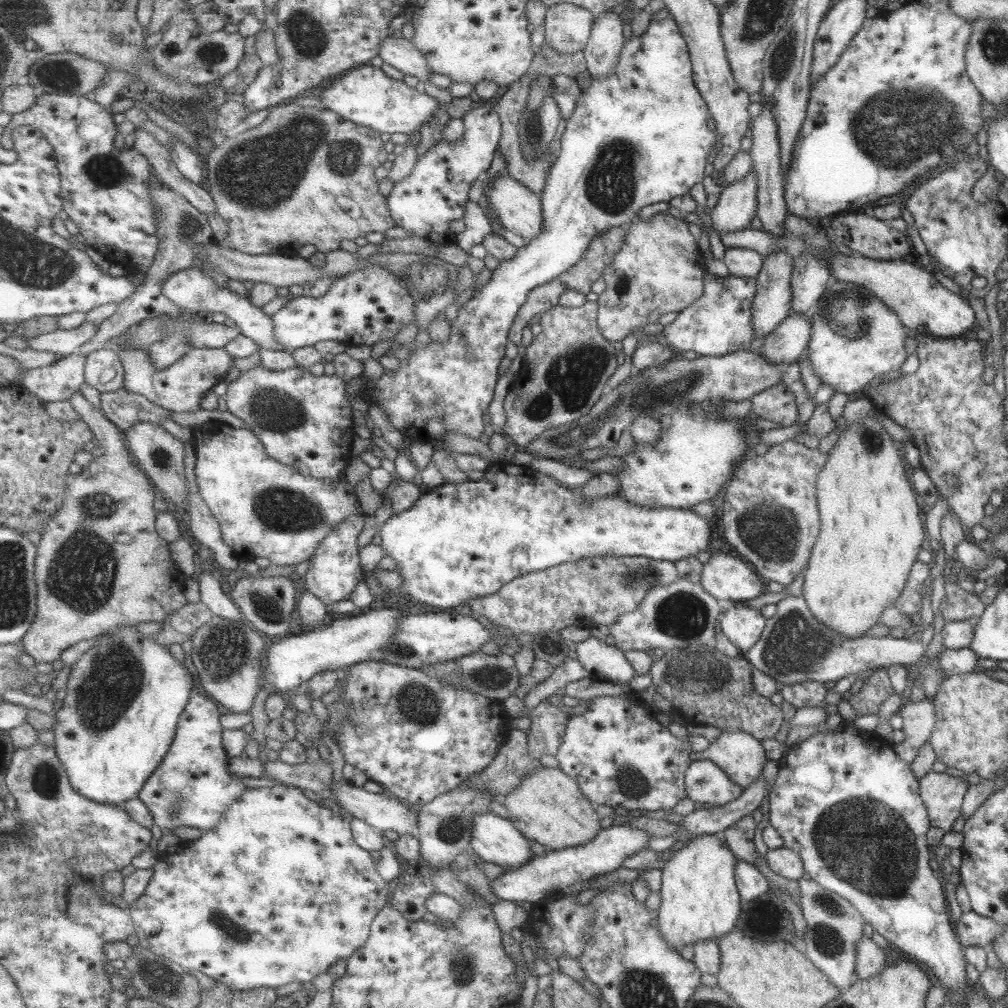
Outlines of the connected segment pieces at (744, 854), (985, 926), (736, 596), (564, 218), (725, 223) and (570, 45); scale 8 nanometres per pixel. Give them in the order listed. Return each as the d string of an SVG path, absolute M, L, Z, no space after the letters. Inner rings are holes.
M748 814L722 830L720 834L714 833L714 835L719 835L719 841L729 846L729 851L733 853L737 861L744 861L754 866L756 853L753 844L753 830L755 825L751 814Z
M972 911L962 912L959 920L952 925L955 926L959 944L964 948L991 944L993 938L1007 928L1007 925L1003 925L1003 923L995 923L988 917L980 916Z
M717 552L702 564L700 585L721 604L757 598L766 586L754 569L740 556Z
M658 11L651 16L649 26L640 36L631 36L628 41L622 46L620 57L617 64L610 74L601 80L592 79L586 91L579 91L577 95L577 104L574 115L568 120L565 127L565 132L562 135L560 155L555 161L555 167L551 170L551 176L547 179L546 191L542 192L544 227L542 233L526 240L524 247L518 249L518 253L511 259L502 262L493 272L491 279L477 291L475 295L465 305L459 309L459 315L452 322L452 333L447 344L441 344L437 341L431 341L425 348L413 350L414 355L410 356L407 361L399 361L396 371L385 371L376 379L363 378L361 384L361 398L367 398L370 404L374 402L379 404L387 412L387 417L390 418L391 428L397 428L401 434L409 437L414 442L427 442L434 444L434 441L443 440L443 436L447 436L448 432L457 432L457 434L465 434L467 438L479 440L484 431L490 428L485 427L483 422L483 411L489 411L496 394L496 387L499 382L499 366L501 360L505 358L505 348L507 342L510 340L510 330L513 328L515 319L518 318L521 307L526 303L531 291L538 286L554 281L558 276L567 273L570 268L573 268L582 258L584 252L587 250L591 239L597 236L600 232L606 231L608 228L616 226L624 226L634 218L641 210L642 206L653 204L655 202L668 202L671 198L681 196L688 192L693 184L701 183L703 170L705 168L705 158L709 154L709 150L715 144L716 132L709 130L707 127L707 119L710 117L707 105L701 98L699 91L695 88L692 79L690 60L688 59L688 51L685 50L684 39L680 36L678 27L672 20L672 15L666 11Z
M753 169L743 178L722 187L718 201L711 208L710 218L714 231L743 230L756 215L758 180Z
M559 3L548 7L545 44L563 54L583 50L594 15L586 8L571 3Z

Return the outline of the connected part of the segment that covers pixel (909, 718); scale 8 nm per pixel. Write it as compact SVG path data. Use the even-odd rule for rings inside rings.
M926 698L915 703L906 700L897 713L902 718L904 739L894 746L894 751L899 760L910 764L921 745L930 739L935 724L934 704Z

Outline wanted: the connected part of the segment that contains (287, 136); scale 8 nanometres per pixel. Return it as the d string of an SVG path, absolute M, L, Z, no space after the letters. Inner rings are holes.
M286 102L270 109L268 117L257 127L247 129L245 132L228 138L223 144L216 145L212 150L208 161L208 184L210 193L214 196L218 213L227 221L230 232L228 238L219 242L224 247L246 252L252 255L284 254L297 255L297 252L305 244L313 244L317 250L326 253L337 250L343 240L355 240L361 236L367 236L369 232L387 232L389 228L396 226L394 217L390 211L388 199L380 189L380 181L375 178L375 169L387 162L387 150L381 140L381 131L357 124L347 120L338 112L322 107L301 106L301 104Z

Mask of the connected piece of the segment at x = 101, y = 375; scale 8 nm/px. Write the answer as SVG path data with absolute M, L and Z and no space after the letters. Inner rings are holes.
M113 348L92 352L87 357L86 383L103 392L116 392L125 386L123 358Z

